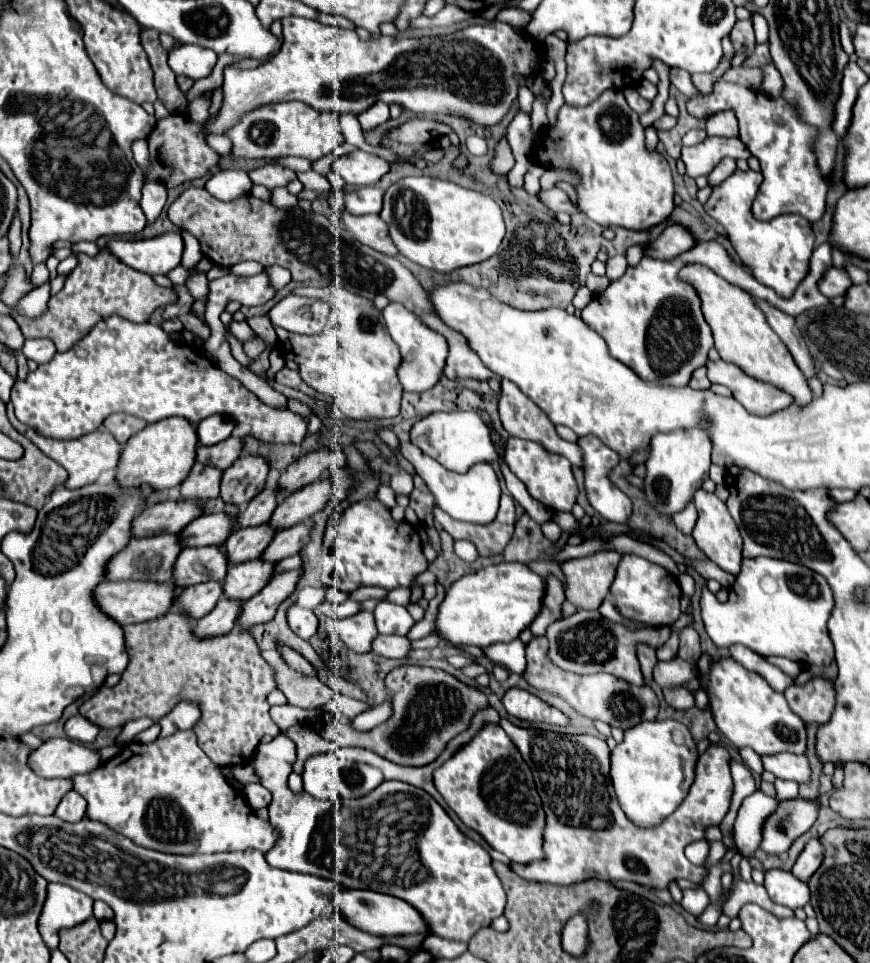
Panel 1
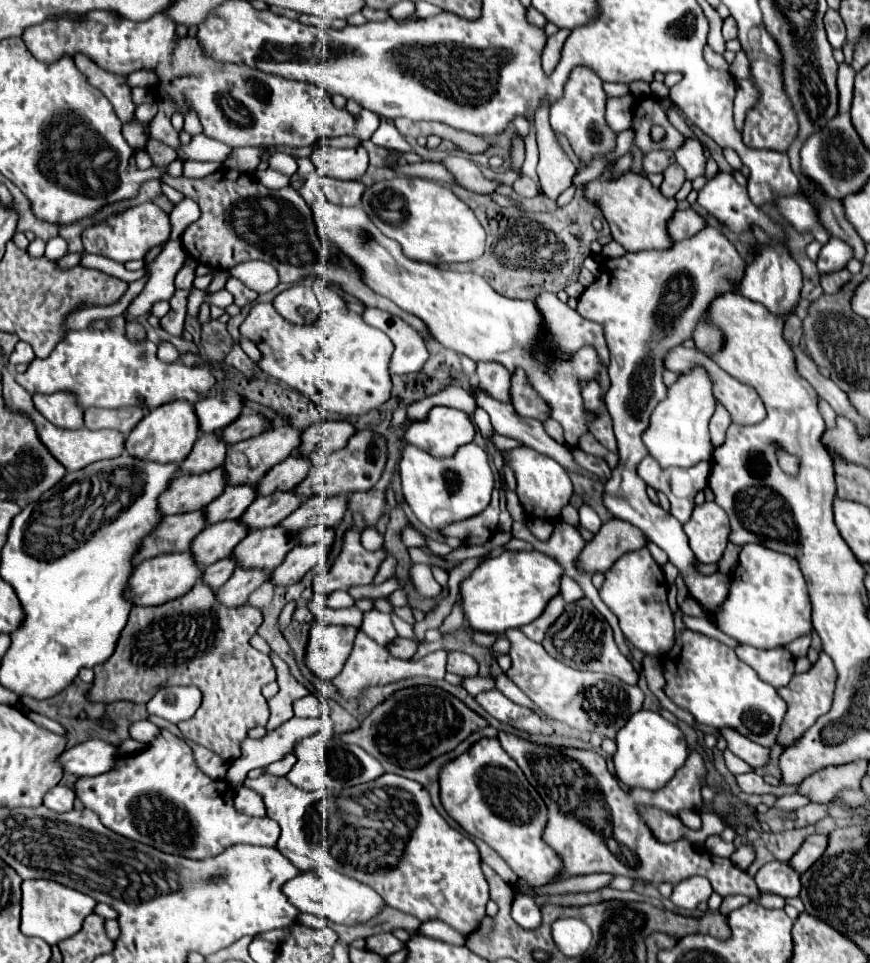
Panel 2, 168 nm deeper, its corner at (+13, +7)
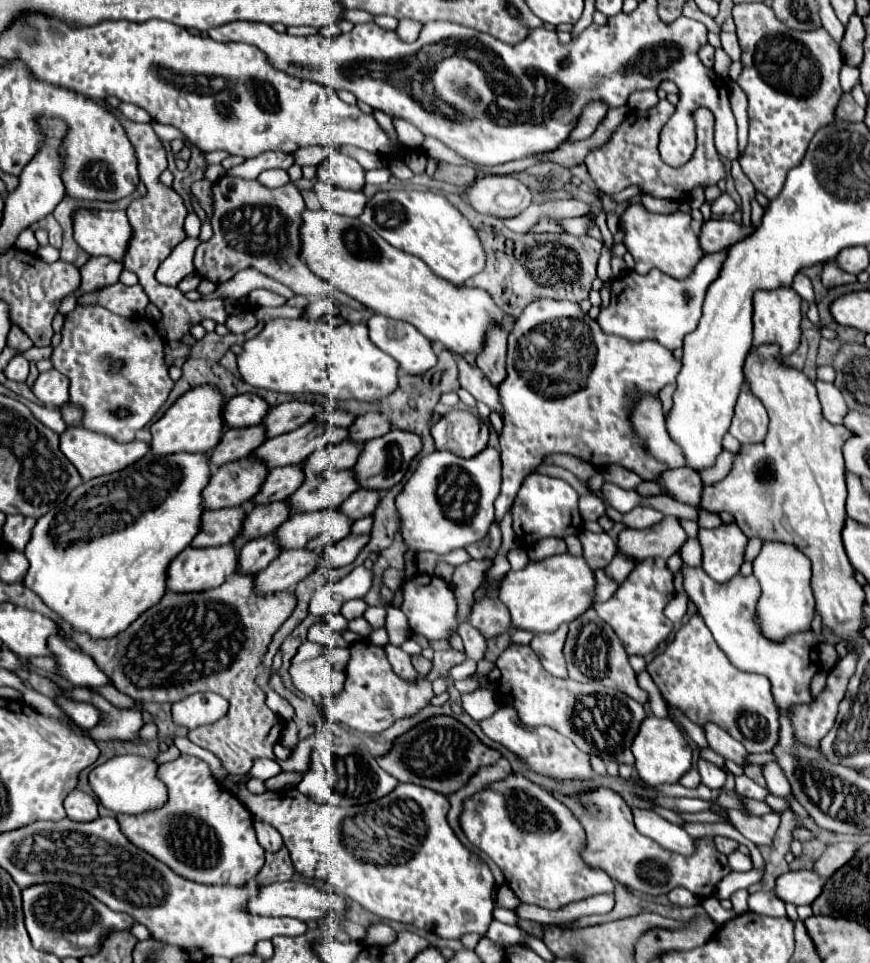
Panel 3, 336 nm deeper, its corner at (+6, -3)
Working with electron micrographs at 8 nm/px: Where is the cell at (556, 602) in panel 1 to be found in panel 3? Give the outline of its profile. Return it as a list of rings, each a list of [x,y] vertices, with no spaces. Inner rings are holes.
[[[563,623],[555,633],[539,633],[533,637],[531,647],[539,655],[541,665],[545,667],[547,673],[553,677],[567,677],[567,667],[565,667],[565,655],[563,655],[563,645],[567,637],[567,625]]]

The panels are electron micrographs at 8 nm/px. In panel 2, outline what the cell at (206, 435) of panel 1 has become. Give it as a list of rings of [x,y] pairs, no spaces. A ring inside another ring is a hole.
[[[216,393],[212,397],[200,399],[194,403],[194,411],[198,417],[200,433],[216,433],[230,425],[242,409],[242,397],[240,395],[226,395]]]

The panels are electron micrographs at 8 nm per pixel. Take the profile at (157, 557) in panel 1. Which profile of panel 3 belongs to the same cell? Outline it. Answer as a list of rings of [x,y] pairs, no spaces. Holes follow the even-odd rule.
[[[227,507],[203,513],[203,525],[199,535],[193,539],[193,547],[231,545],[243,529],[247,511],[243,507]]]

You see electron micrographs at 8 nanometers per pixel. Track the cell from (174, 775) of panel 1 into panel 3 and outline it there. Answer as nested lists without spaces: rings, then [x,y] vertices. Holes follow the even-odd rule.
[[[179,755],[175,761],[163,763],[159,769],[159,777],[169,789],[169,803],[159,811],[143,815],[117,815],[117,821],[125,837],[139,849],[153,855],[155,859],[161,859],[183,879],[201,885],[231,885],[231,887],[241,887],[253,881],[265,863],[265,851],[257,843],[257,835],[253,831],[253,815],[249,815],[249,809],[231,791],[227,791],[213,779],[209,765],[199,757]]]

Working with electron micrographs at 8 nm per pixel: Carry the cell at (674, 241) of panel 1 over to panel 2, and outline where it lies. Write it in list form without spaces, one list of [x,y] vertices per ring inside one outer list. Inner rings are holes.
[[[692,209],[674,211],[674,217],[668,221],[668,233],[670,233],[670,239],[674,243],[678,243],[682,239],[694,237],[704,227],[706,227],[704,219],[696,211],[692,211]]]

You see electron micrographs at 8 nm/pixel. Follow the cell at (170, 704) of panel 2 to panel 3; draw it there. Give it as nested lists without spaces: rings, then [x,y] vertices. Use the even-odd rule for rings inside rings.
[[[195,693],[173,703],[173,721],[189,729],[209,725],[227,715],[229,703],[215,693]]]

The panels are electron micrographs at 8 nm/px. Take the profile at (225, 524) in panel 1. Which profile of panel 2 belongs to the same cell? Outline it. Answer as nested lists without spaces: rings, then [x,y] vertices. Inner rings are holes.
[[[254,485],[226,487],[220,497],[206,505],[206,521],[210,521],[210,525],[218,521],[232,521],[234,517],[240,517],[254,499],[256,499]]]

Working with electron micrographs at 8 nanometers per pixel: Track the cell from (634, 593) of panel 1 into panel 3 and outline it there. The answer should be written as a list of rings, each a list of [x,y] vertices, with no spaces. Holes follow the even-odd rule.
[[[649,557],[637,563],[629,577],[621,583],[617,593],[599,605],[593,605],[599,617],[613,627],[615,635],[621,639],[627,655],[649,655],[665,641],[673,629],[673,623],[663,615],[665,605],[675,597],[673,573],[667,567],[665,559]]]

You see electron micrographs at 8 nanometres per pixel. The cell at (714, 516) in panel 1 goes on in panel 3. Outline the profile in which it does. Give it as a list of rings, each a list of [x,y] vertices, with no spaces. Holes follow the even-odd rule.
[[[735,523],[717,529],[699,529],[705,573],[717,583],[727,583],[739,575],[747,541],[749,539]]]

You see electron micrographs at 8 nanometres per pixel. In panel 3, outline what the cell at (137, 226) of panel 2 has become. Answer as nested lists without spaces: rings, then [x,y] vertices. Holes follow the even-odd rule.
[[[77,209],[73,213],[73,231],[77,245],[91,257],[107,255],[123,261],[131,239],[131,225],[125,211]]]

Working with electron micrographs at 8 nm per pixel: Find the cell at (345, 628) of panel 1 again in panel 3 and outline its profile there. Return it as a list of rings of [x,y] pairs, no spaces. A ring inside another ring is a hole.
[[[305,641],[291,659],[289,675],[293,687],[311,699],[337,695],[345,683],[347,661],[347,649],[329,649],[319,643]]]

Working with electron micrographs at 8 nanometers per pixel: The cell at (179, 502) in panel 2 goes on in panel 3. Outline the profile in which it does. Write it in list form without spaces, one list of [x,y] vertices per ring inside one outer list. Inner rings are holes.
[[[253,455],[221,465],[213,473],[209,485],[203,489],[205,509],[223,509],[247,503],[261,489],[267,473],[267,465]],[[247,461],[253,463],[245,465]]]

